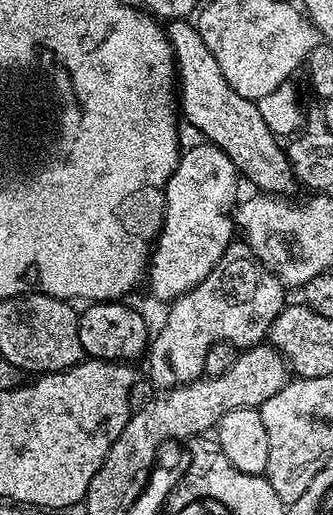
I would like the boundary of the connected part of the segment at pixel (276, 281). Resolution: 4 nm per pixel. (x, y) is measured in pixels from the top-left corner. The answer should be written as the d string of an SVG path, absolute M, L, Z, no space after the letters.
M235 241L227 248L222 261L189 293L185 293L170 304L171 312L167 315L167 327L159 331L159 336L152 338L149 350L146 352L147 375L155 389L170 389L180 387L186 383L192 383L194 379L204 374L203 366L209 349L218 343L231 343L234 347L246 349L254 347L256 343L262 343L271 334L273 321L283 312L285 300L283 300L285 288L279 278L262 260L256 258L254 251L246 242Z

